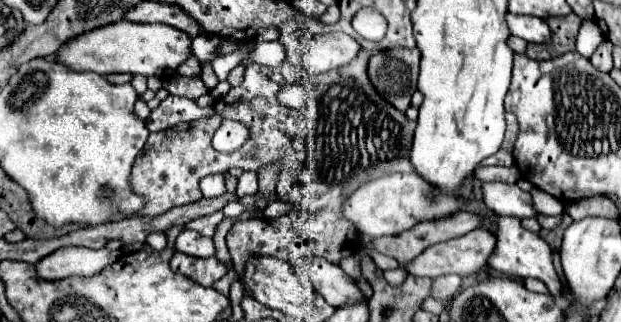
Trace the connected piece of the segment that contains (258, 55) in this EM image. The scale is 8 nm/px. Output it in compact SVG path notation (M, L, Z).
M256 42L256 48L252 50L250 58L244 64L264 64L264 66L278 66L284 62L284 46L276 42Z

